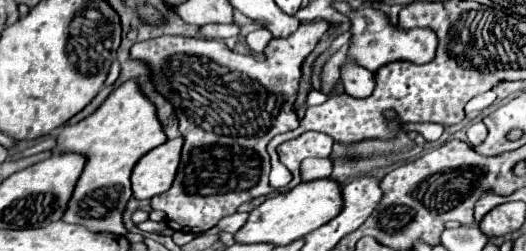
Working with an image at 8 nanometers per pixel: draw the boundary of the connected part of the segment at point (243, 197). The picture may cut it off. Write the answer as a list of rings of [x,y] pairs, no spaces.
[[[329,21],[301,23],[295,35],[286,38],[274,38],[265,47],[267,59],[255,61],[249,55],[239,55],[229,51],[223,41],[201,39],[201,37],[171,37],[163,35],[157,39],[139,41],[131,47],[131,59],[143,61],[149,67],[151,81],[175,109],[179,119],[179,131],[185,139],[181,151],[181,163],[177,169],[177,177],[169,191],[151,199],[153,209],[161,209],[167,213],[167,225],[175,231],[191,231],[203,233],[217,225],[221,217],[227,217],[237,211],[241,203],[247,203],[255,197],[269,195],[275,189],[269,185],[269,155],[267,143],[289,129],[299,125],[299,119],[293,111],[297,81],[301,75],[301,63],[315,49],[321,35],[329,31]]]

